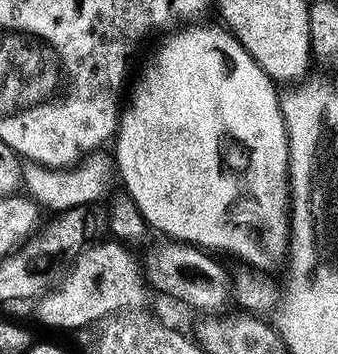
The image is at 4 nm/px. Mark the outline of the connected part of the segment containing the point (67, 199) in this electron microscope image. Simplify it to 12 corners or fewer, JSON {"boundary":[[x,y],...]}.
{"boundary":[[105,149],[70,169],[22,160],[22,188],[51,213],[92,206],[112,192]]}

